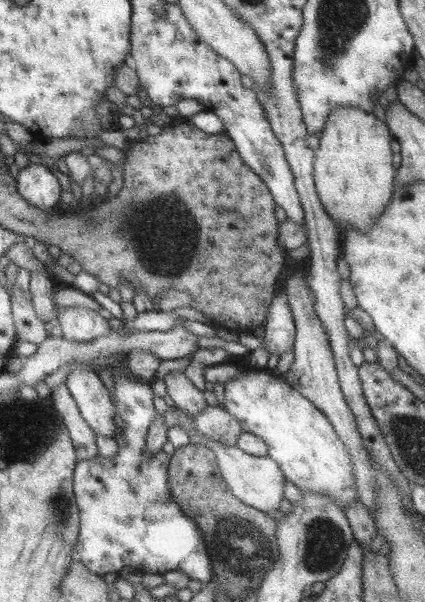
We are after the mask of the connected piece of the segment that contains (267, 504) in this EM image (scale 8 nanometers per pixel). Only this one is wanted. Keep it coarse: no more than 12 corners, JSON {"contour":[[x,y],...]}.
{"contour":[[194,420],[176,424],[191,443],[215,452],[238,500],[266,514],[285,498],[284,476],[270,455],[208,440]]}

